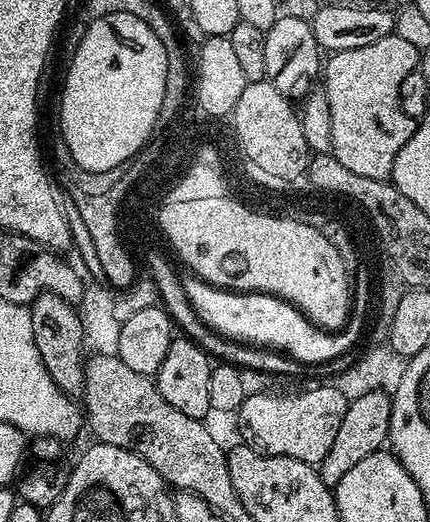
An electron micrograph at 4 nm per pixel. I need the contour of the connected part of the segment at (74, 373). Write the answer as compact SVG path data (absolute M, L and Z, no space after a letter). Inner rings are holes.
M42 292L29 307L32 318L33 341L40 351L45 369L62 392L69 396L81 395L85 384L85 343L81 320L75 305L54 292Z

